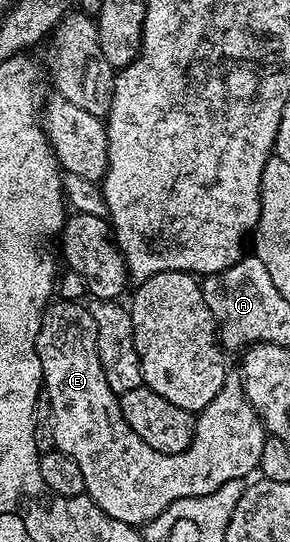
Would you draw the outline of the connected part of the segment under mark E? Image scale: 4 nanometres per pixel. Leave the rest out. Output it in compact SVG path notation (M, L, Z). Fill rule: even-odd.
M68 299L49 302L44 308L38 329L36 352L44 374L42 387L50 397L52 406L55 450L66 453L66 457L74 457L74 462L82 469L84 490L88 498L93 499L110 517L123 523L143 525L174 505L174 501L214 493L214 489L226 485L226 481L248 479L251 471L255 472L259 468L262 445L266 438L264 422L250 405L239 374L225 374L218 397L214 397L214 401L210 401L210 405L206 405L196 415L196 432L188 448L182 453L167 455L150 449L150 445L146 445L146 441L142 441L142 437L138 437L138 433L126 425L119 398L110 389L110 385L106 385L106 373L102 373L102 365L98 361L94 317L90 317L83 302Z

